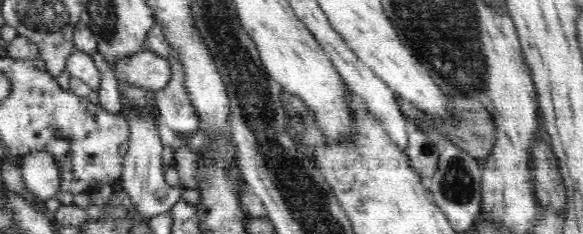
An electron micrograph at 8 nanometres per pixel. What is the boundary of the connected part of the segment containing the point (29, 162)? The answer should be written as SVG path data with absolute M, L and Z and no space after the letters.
M48 149L28 153L19 160L22 178L28 190L39 200L46 201L60 191L60 167Z

